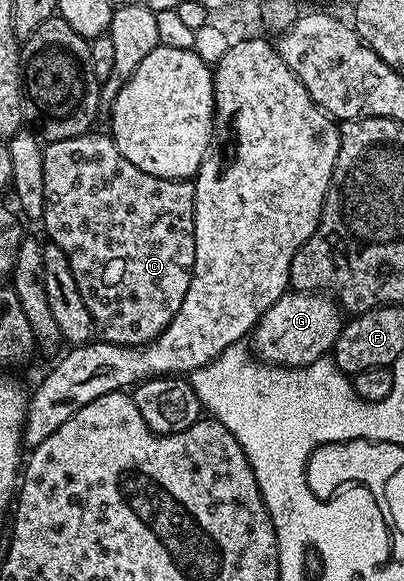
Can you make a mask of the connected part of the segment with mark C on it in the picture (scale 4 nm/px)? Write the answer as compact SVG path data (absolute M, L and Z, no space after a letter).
M89 133L79 135L66 141L54 141L43 148L43 176L45 178L45 211L42 227L48 230L47 238L66 253L70 261L70 269L74 273L74 281L78 285L78 293L82 293L82 301L86 301L86 309L90 309L90 317L94 331L105 343L122 345L123 347L141 347L144 343L156 339L170 325L174 313L182 309L182 301L186 297L186 289L190 289L192 270L194 269L194 197L196 188L186 179L163 179L150 173L142 173L138 165L130 165L122 153L118 153L116 142L107 134Z

